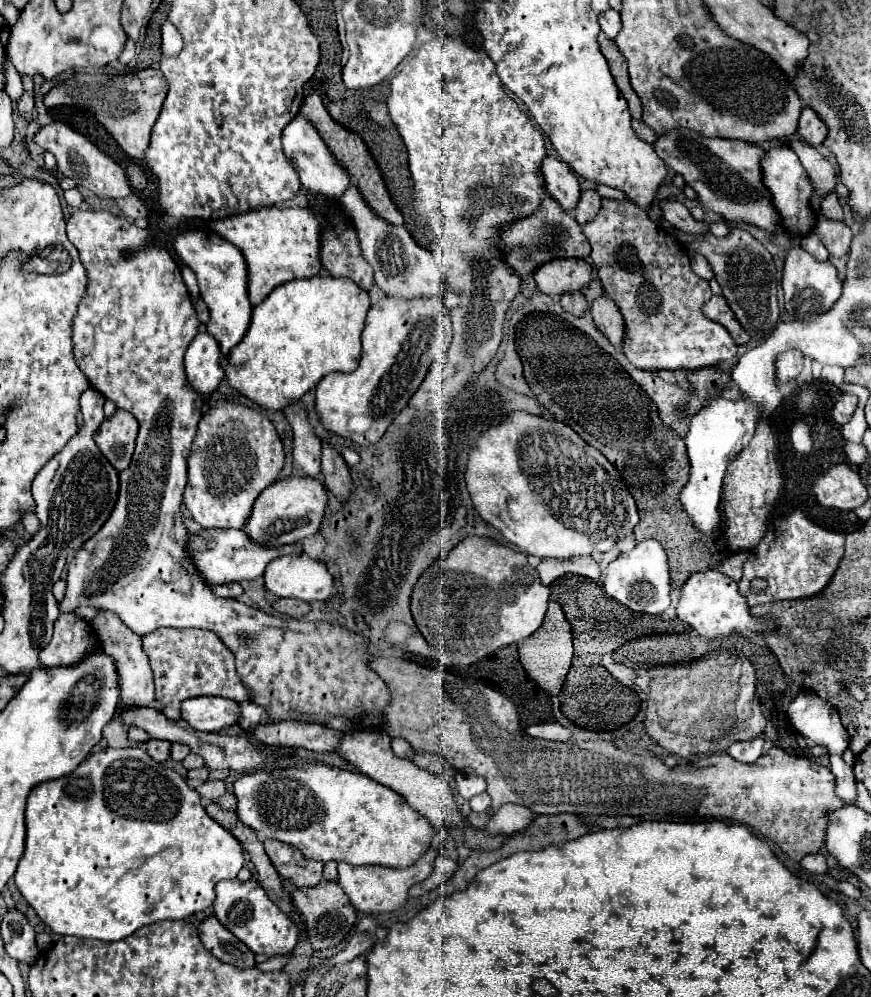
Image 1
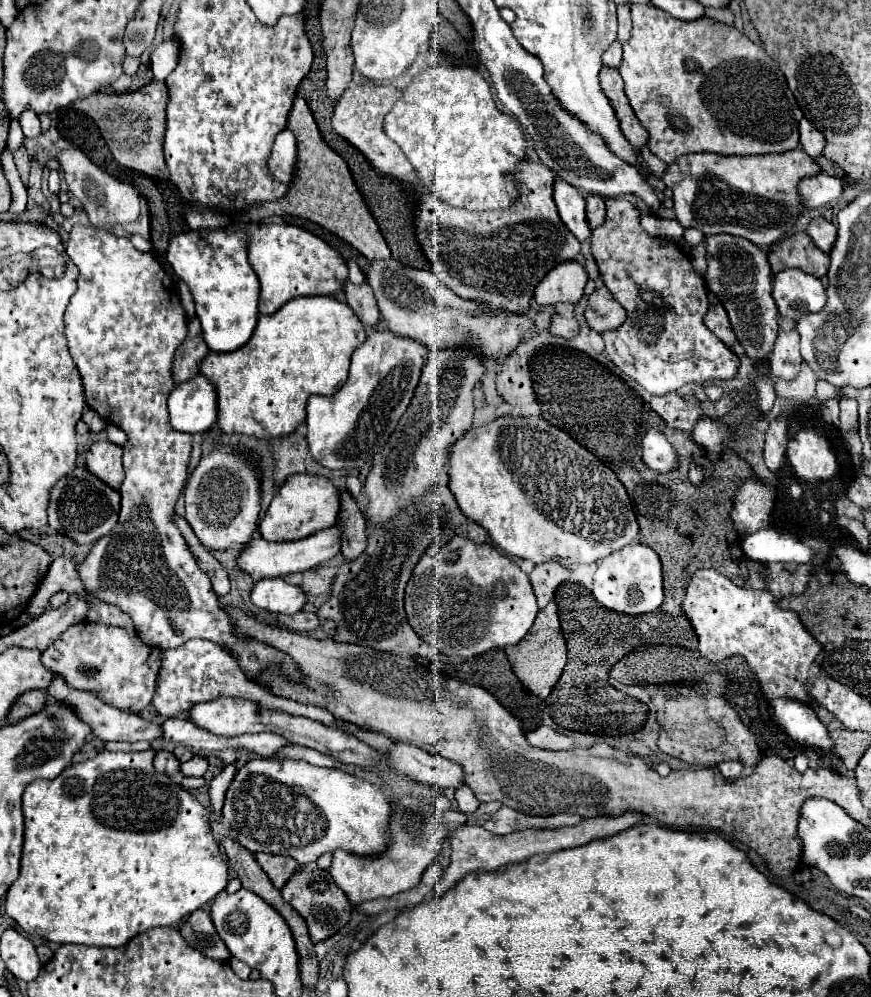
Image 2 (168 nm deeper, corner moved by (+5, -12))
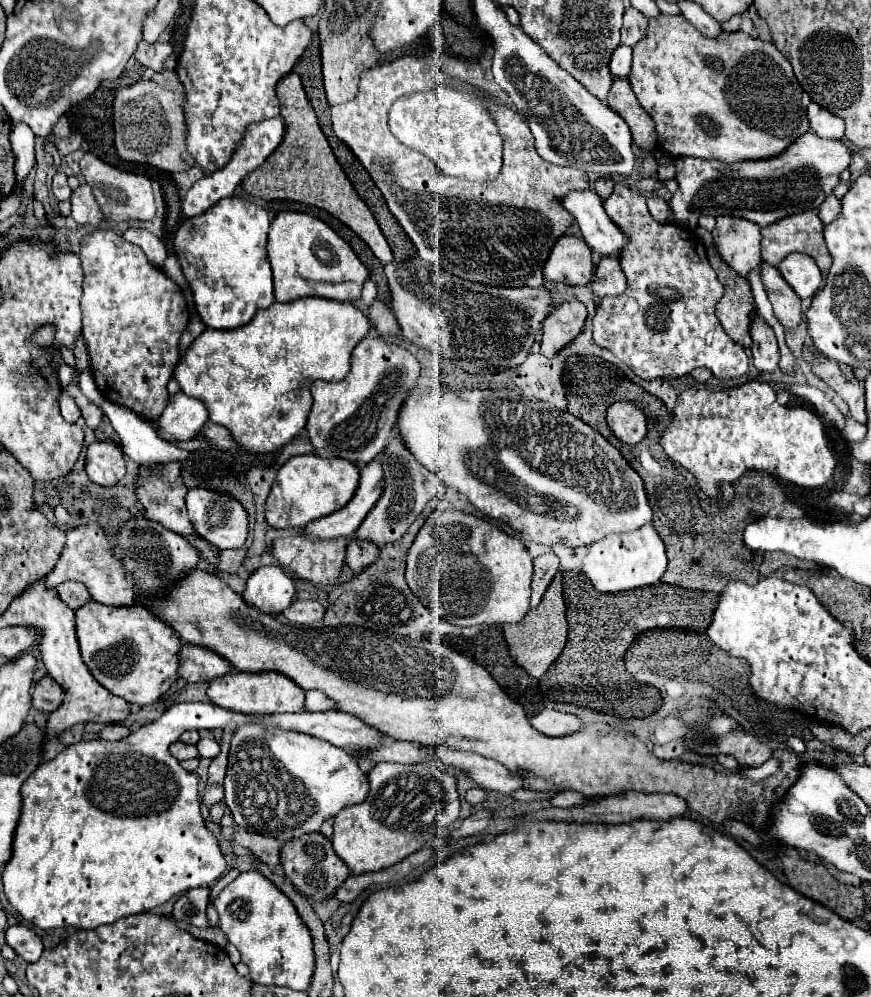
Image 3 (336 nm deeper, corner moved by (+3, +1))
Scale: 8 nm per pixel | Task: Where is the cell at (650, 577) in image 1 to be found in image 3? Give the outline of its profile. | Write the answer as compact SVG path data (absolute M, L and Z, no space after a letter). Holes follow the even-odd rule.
M645 525L631 533L611 533L587 545L587 555L583 559L583 573L601 593L617 593L647 585L659 585L665 567L667 567L665 545L653 525Z

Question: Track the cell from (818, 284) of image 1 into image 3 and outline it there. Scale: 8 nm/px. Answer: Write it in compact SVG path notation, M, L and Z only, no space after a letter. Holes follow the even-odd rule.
M793 253L785 257L779 265L779 271L801 299L809 299L821 289L821 271L817 263L805 253Z

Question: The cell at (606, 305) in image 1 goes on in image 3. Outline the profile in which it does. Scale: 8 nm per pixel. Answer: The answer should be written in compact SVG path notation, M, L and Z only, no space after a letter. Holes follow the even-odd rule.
M607 255L601 259L591 287L597 299L603 299L607 295L621 295L627 289L627 279L621 269L619 255Z

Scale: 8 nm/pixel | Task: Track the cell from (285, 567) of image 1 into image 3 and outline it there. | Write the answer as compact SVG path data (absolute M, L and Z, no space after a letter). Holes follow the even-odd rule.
M277 565L259 567L247 579L245 591L241 593L243 601L265 615L283 613L295 595L291 577Z

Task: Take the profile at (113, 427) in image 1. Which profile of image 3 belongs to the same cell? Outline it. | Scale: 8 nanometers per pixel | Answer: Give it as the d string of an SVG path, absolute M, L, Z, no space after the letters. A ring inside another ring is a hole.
M95 441L87 447L85 471L89 479L101 487L117 485L125 475L121 449L111 441Z

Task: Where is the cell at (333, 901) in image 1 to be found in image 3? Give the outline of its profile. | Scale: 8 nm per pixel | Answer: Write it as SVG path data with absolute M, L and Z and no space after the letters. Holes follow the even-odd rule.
M305 833L301 837L293 837L291 841L285 841L281 847L281 865L285 869L285 875L295 885L295 889L299 893L313 897L315 901L331 899L337 885L341 885L341 881L349 877L349 867L333 851L331 839L321 833Z

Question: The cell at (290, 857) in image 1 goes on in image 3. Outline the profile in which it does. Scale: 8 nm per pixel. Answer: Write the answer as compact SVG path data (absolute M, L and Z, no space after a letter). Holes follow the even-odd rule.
M235 831L233 841L245 849L249 849L261 863L277 865L279 863L279 841L273 837L265 837L249 831Z

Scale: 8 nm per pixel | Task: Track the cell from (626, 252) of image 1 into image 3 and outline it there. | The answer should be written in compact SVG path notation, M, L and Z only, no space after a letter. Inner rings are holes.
M615 185L615 191L605 199L607 215L629 235L629 243L621 251L621 265L627 275L627 289L621 297L603 297L593 317L593 339L609 349L617 359L629 365L643 379L683 377L697 367L707 367L717 379L737 379L747 373L745 349L731 341L715 317L715 305L723 297L723 285L709 265L705 245L695 231L681 229L671 223L659 223L651 217L645 197L625 185Z

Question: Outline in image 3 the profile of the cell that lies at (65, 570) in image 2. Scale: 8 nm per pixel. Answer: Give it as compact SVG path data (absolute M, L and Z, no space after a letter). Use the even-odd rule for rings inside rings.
M83 523L67 531L67 545L61 551L61 557L55 565L55 569L47 575L47 583L51 587L57 587L63 581L81 581L91 593L93 601L99 601L103 605L115 605L115 607L129 607L135 601L135 589L131 587L131 579L127 579L121 559L113 555L115 543L107 537L105 529L99 523Z

